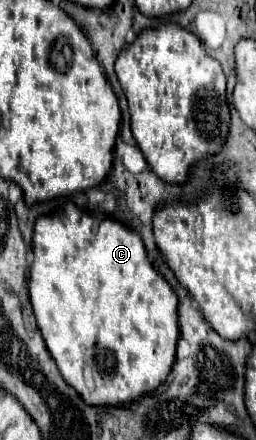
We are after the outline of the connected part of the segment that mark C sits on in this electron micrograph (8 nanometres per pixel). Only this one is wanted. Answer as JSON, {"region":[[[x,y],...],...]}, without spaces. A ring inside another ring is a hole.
{"region":[[[72,202],[66,203],[66,209],[62,210],[60,216],[40,216],[36,220],[34,226],[34,242],[32,242],[32,252],[34,252],[34,262],[30,266],[30,280],[28,280],[28,290],[30,290],[30,302],[34,308],[34,316],[38,320],[38,328],[44,336],[44,342],[62,374],[62,378],[74,386],[74,390],[82,396],[82,400],[86,404],[94,404],[94,406],[124,406],[134,402],[136,398],[140,398],[142,394],[154,392],[162,382],[166,382],[166,376],[174,364],[176,358],[176,342],[178,342],[178,298],[174,294],[174,290],[170,288],[170,284],[154,270],[154,266],[150,264],[146,250],[144,250],[144,242],[142,236],[138,232],[132,232],[130,228],[122,226],[116,220],[110,218],[102,218],[102,220],[94,220],[92,214],[88,214],[86,210],[76,208]],[[86,366],[90,366],[90,376],[84,372]]]}

